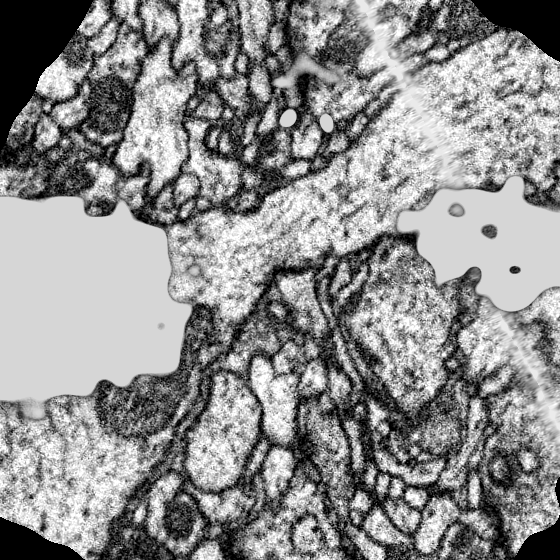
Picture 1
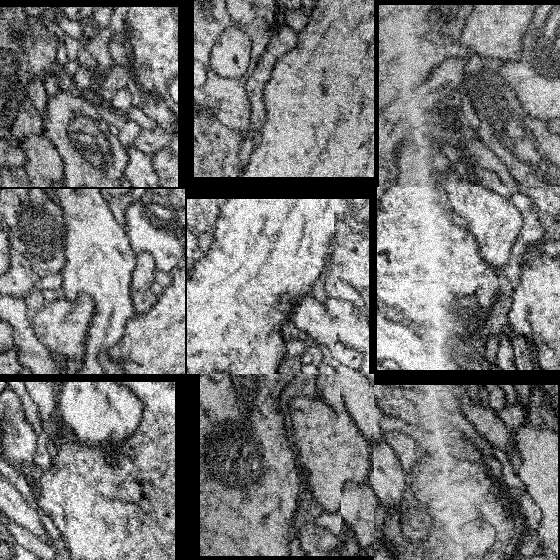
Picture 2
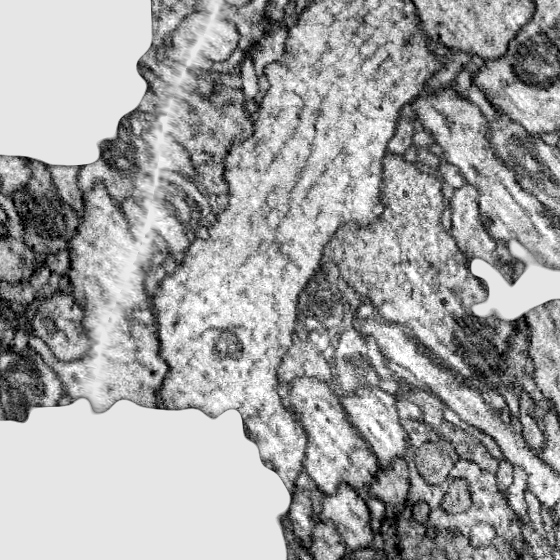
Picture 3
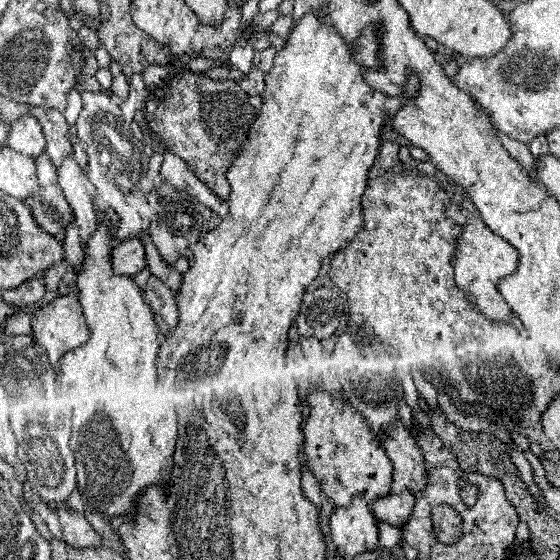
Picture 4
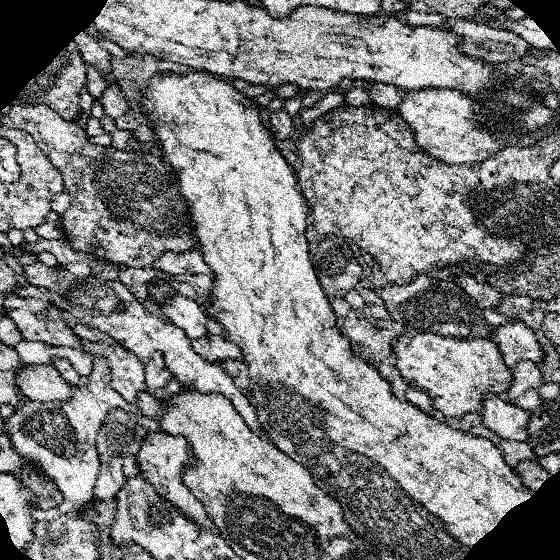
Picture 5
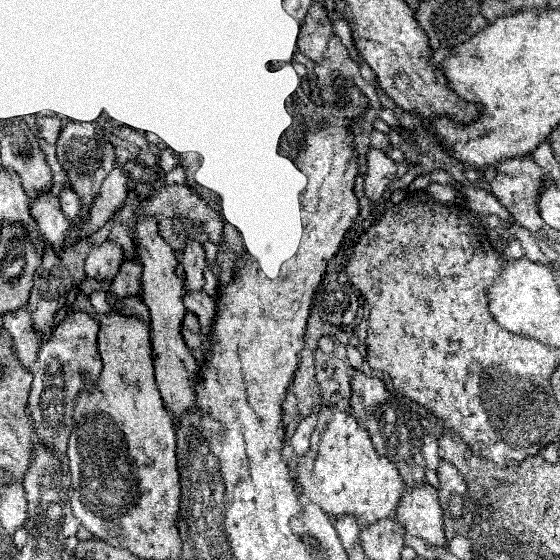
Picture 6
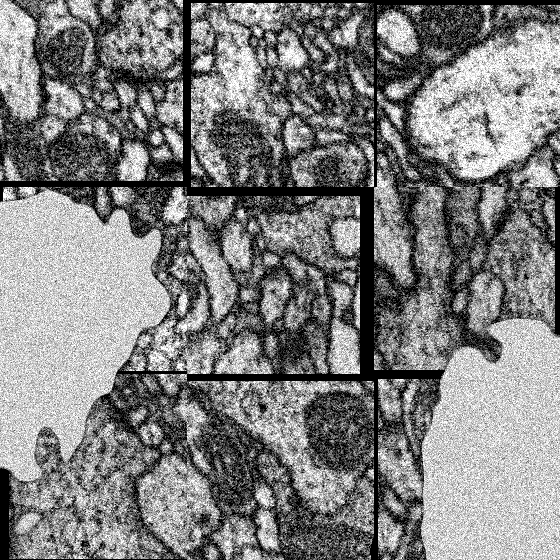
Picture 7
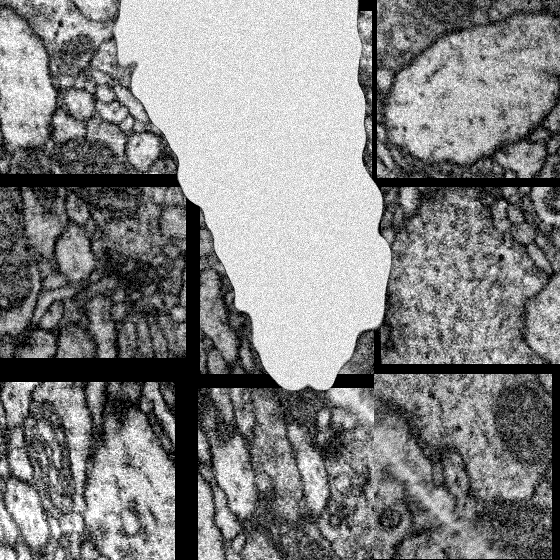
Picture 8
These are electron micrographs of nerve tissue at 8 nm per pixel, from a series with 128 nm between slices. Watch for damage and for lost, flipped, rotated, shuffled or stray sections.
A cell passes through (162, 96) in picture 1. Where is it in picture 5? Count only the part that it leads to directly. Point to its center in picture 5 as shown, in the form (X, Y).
(265, 504)

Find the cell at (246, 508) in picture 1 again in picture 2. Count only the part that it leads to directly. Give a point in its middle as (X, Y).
(359, 504)

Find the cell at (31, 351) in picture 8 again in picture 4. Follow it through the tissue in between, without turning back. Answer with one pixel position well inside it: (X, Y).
(31, 292)

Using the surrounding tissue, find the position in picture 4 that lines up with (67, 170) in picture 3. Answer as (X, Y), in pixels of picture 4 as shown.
(63, 164)

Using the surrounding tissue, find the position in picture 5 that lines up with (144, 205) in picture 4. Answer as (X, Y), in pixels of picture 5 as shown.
(134, 313)

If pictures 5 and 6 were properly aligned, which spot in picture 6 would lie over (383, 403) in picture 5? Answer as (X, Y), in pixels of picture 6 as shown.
(272, 440)

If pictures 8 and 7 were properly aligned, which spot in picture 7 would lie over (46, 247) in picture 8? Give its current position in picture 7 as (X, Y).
(216, 265)

